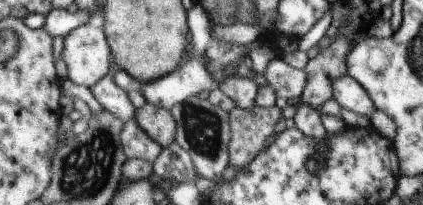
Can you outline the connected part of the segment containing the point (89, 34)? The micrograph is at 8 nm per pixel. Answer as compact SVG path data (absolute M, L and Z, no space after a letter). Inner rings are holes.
M90 22L73 30L64 40L61 56L68 67L69 79L90 89L109 72L112 62L103 26Z

